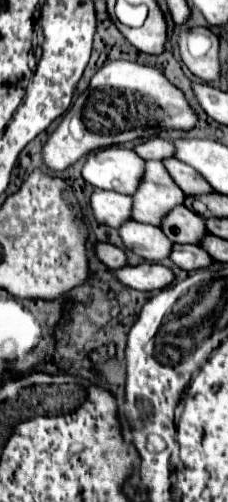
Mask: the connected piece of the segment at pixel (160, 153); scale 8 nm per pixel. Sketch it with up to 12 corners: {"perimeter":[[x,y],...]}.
{"perimeter":[[151,138],[135,152],[143,160],[165,160],[175,148],[165,138]]}

